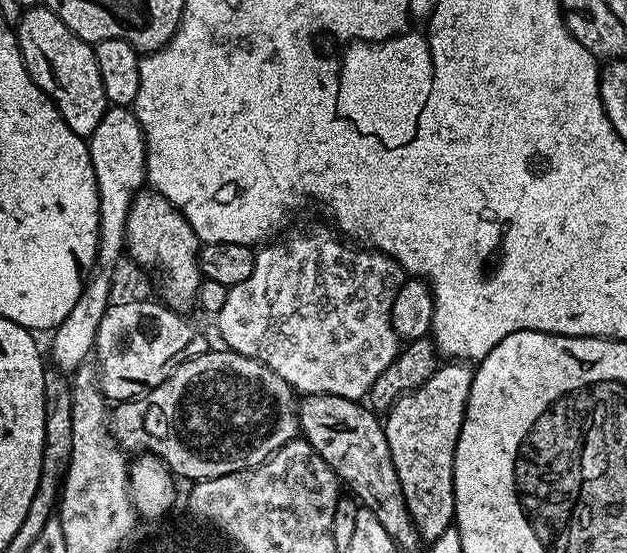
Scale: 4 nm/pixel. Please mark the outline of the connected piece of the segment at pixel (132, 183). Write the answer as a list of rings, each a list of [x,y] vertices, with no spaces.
[[[108,107],[105,116],[88,139],[90,160],[93,161],[94,176],[98,184],[98,252],[95,263],[88,273],[81,296],[73,306],[73,311],[50,335],[50,363],[60,373],[72,375],[84,365],[94,351],[97,328],[101,317],[109,307],[109,286],[117,260],[124,255],[126,238],[125,224],[128,222],[132,200],[146,181],[146,146],[143,130],[132,109],[128,107]]]

